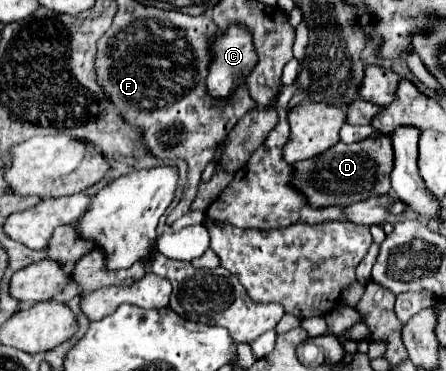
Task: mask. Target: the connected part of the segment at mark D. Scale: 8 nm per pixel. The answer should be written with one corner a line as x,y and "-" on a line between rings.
388,135
366,137
358,143
336,143
318,157
298,161
292,165
290,185
302,193
310,207
332,207
352,205
372,195
390,193
390,171
394,167
394,151

